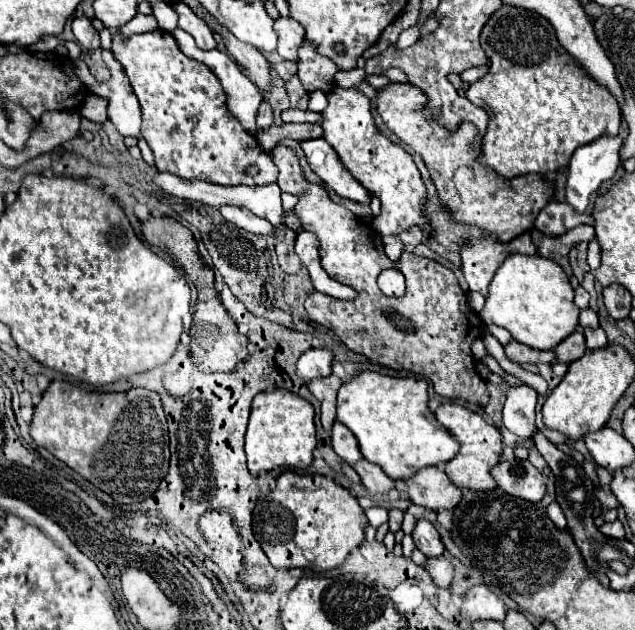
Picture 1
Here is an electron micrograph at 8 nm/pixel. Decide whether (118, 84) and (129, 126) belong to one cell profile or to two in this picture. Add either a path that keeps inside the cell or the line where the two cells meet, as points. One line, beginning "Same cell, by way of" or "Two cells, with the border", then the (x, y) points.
Same cell, by way of (122, 112)

